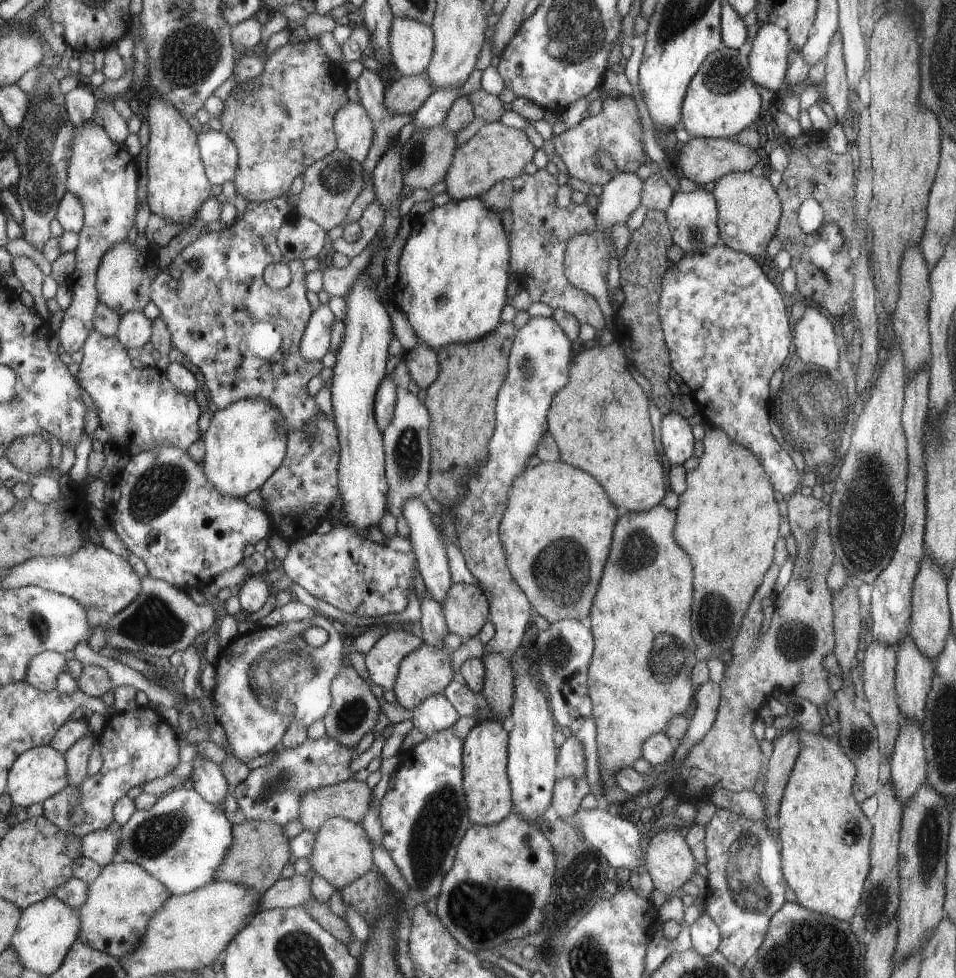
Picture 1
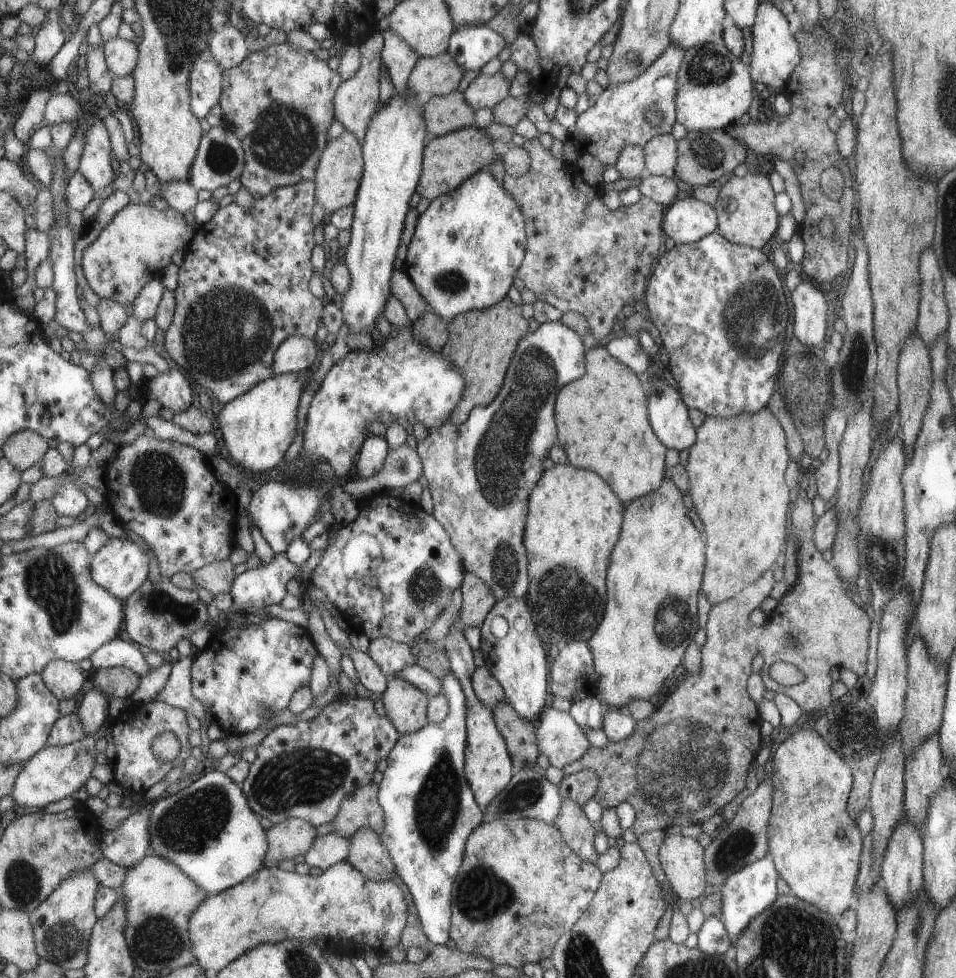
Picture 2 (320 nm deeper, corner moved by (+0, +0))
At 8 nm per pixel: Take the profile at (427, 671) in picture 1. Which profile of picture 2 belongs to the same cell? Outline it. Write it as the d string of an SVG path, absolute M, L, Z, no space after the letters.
M393 675L382 694L386 718L400 736L416 732L428 724L429 696L417 686Z

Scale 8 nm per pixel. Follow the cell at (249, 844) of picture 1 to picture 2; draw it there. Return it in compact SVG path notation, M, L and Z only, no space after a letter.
M289 818L273 824L267 829L268 849L265 852L265 866L271 862L293 859L303 855L316 839L315 828L299 818Z

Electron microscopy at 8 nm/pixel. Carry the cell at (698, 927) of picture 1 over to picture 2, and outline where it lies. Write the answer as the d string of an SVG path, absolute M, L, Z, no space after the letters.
M707 916L696 933L696 948L709 955L731 952L733 944L729 942L722 920L717 916Z

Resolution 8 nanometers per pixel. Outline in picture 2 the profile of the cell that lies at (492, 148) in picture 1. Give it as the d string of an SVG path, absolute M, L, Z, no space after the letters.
M477 126L465 127L451 133L434 136L424 148L424 162L421 165L421 176L416 186L420 198L433 200L442 194L451 193L465 179L479 169L487 169L490 162L501 159L502 149Z

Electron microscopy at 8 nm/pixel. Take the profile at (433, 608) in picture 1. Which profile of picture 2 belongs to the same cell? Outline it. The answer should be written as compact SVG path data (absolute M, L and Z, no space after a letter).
M452 669L440 679L442 696L447 700L448 712L439 723L427 724L416 732L401 735L386 759L387 768L379 782L377 798L384 814L380 841L392 858L395 874L403 881L413 898L419 923L430 946L444 945L449 939L450 895L455 874L463 861L464 846L473 830L484 821L484 814L469 787L464 774L464 750L467 748L467 700L460 679Z

